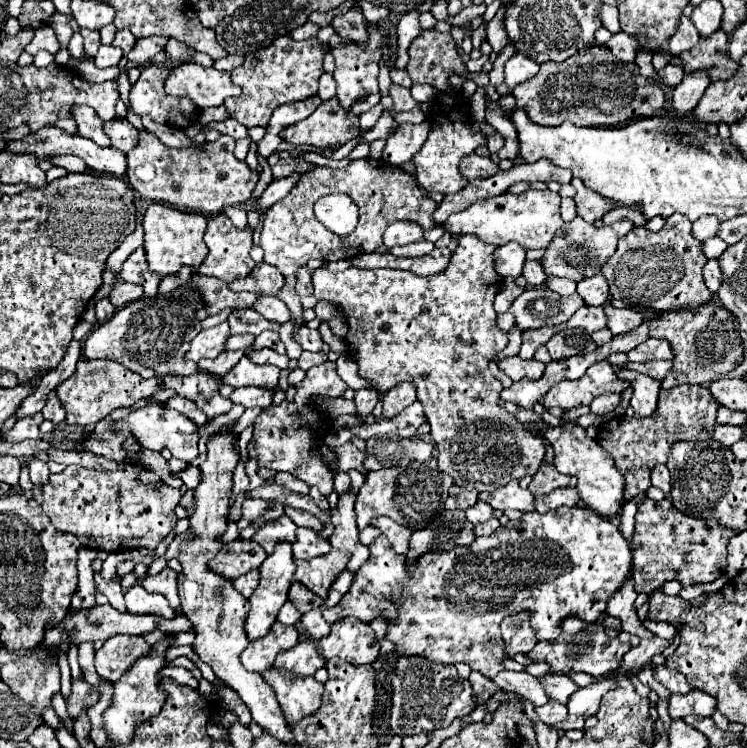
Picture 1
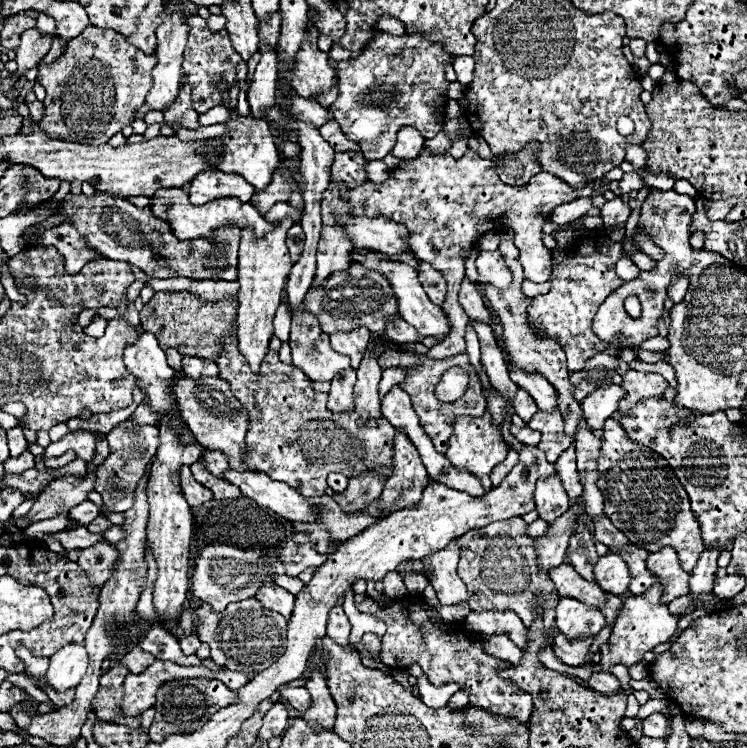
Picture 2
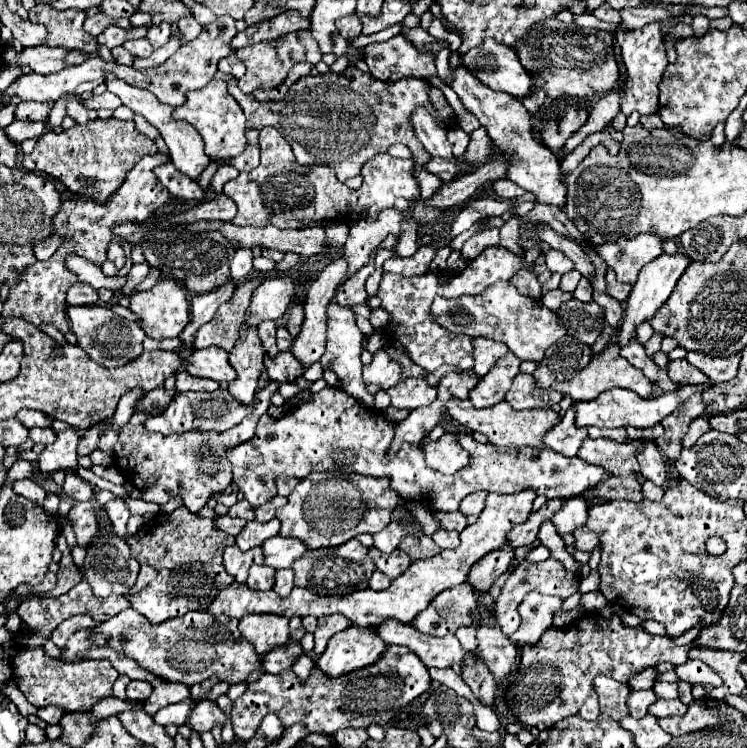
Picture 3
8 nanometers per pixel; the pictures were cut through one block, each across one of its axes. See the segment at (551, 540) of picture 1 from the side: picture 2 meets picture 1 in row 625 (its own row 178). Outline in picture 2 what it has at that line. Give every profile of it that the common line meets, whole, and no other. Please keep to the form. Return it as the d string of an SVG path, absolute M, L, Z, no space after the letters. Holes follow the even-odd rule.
M468 150L458 160L450 154L420 152L420 156L408 164L396 166L390 172L390 178L380 184L370 180L356 188L346 188L346 184L340 184L340 196L346 200L352 214L386 216L396 224L404 224L408 228L410 250L416 254L416 258L432 264L448 282L442 308L452 322L452 336L422 354L424 358L432 360L444 360L464 354L466 350L464 335L469 318L458 304L458 290L460 280L464 278L464 258L474 248L478 238L488 230L512 230L514 244L520 250L524 276L536 284L546 282L552 274L552 250L542 242L542 226L550 220L556 206L590 196L592 190L594 182L588 182L582 188L572 188L568 182L548 172L532 176L526 186L504 184L496 174L494 162L478 156L474 150Z

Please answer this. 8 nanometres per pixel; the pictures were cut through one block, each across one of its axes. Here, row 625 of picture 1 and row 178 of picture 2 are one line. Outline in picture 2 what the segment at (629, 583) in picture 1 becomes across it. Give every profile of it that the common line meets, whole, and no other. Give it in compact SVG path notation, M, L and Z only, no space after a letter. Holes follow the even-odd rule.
M628 172L628 174L624 174L622 180L620 180L620 192L622 192L622 194L628 194L628 192L632 192L632 190L640 190L642 186L644 186L644 180L642 180L642 176L636 174L636 172Z

